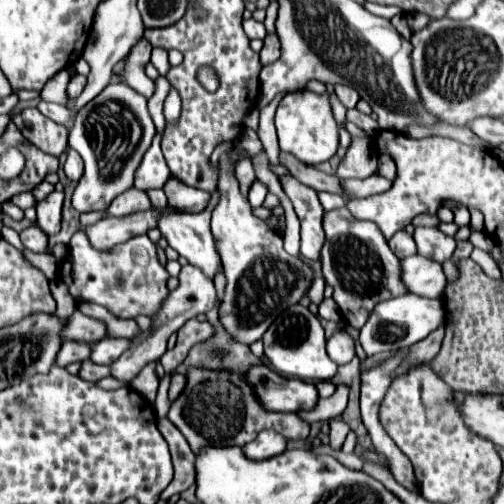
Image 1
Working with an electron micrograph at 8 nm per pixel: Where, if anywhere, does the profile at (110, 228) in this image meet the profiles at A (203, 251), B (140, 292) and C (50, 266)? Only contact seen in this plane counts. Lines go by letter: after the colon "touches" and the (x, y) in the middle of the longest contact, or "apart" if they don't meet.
A: touches (156, 218)
B: touches (112, 248)
C: apart

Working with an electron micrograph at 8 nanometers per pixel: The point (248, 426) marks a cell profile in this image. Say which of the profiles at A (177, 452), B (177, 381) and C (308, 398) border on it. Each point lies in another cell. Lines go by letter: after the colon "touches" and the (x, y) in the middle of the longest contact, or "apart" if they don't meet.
A: touches (182, 434)
B: touches (183, 388)
C: touches (261, 402)

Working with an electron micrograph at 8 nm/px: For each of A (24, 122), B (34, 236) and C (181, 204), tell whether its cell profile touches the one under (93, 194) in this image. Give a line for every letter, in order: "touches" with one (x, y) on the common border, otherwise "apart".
A: touches (67, 137)
B: apart
C: apart

